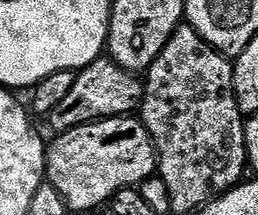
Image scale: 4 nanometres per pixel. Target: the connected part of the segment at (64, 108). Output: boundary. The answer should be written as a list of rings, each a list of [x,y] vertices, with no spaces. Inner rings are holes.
[[[101,58],[76,72],[74,87],[66,93],[62,102],[58,102],[58,106],[54,106],[46,124],[53,128],[53,133],[59,134],[95,120],[133,115],[143,100],[144,80],[137,73],[127,72],[118,66],[111,58]]]

